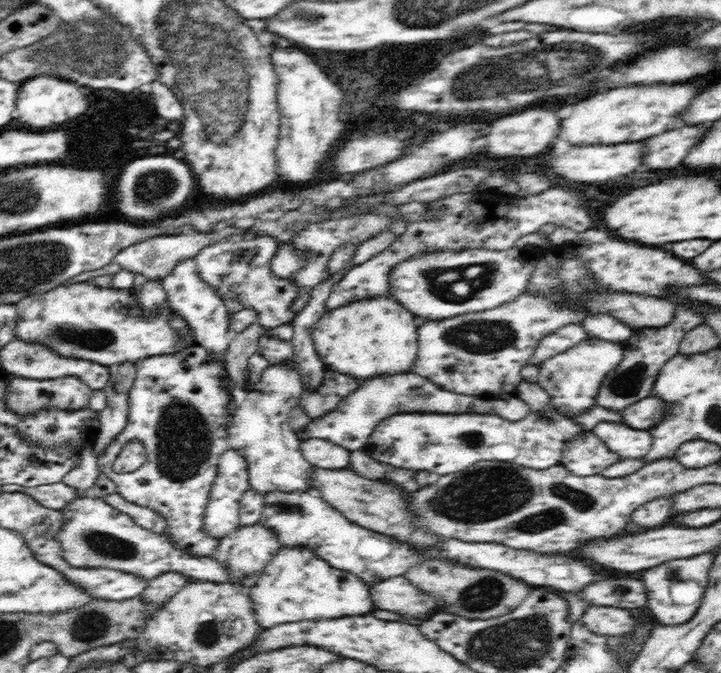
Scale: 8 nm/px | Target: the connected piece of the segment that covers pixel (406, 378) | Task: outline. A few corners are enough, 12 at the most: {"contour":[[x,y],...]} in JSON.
{"contour":[[416,374],[378,376],[310,420],[298,438],[355,451],[400,412],[496,414],[514,396],[460,396]]}

